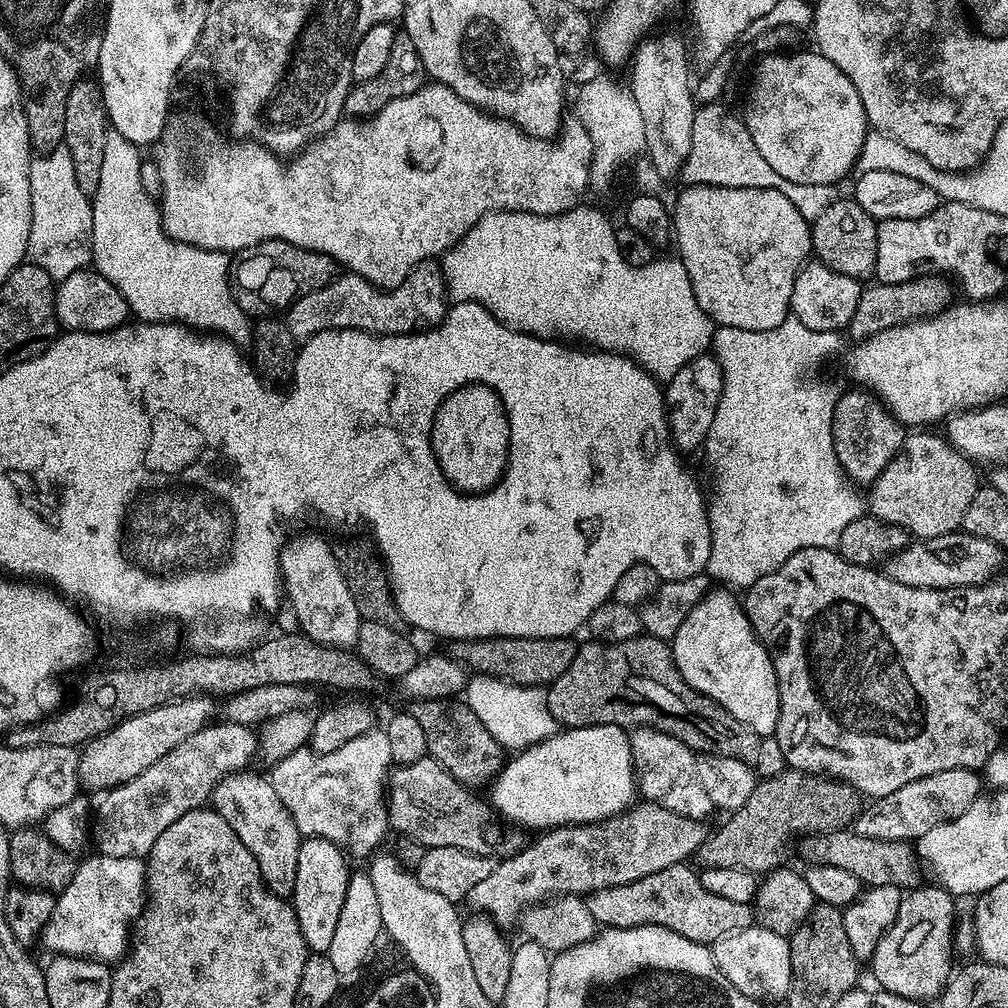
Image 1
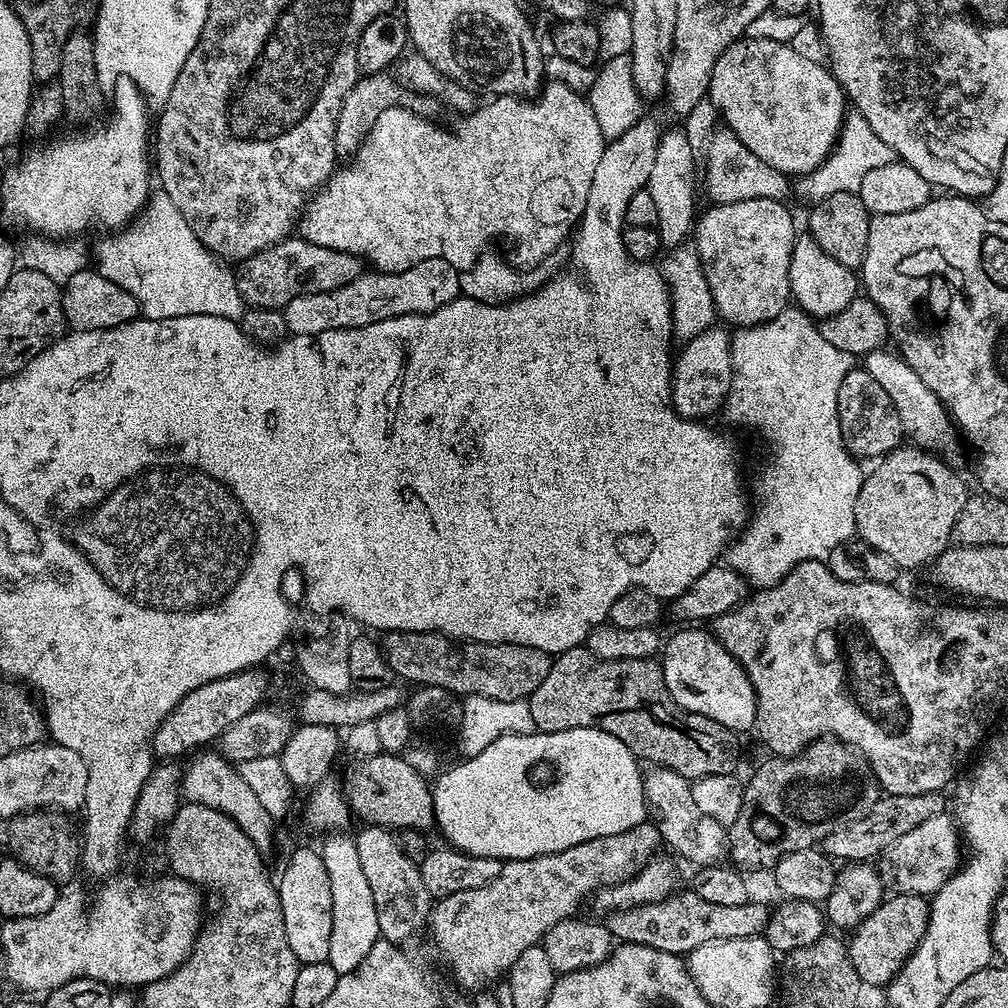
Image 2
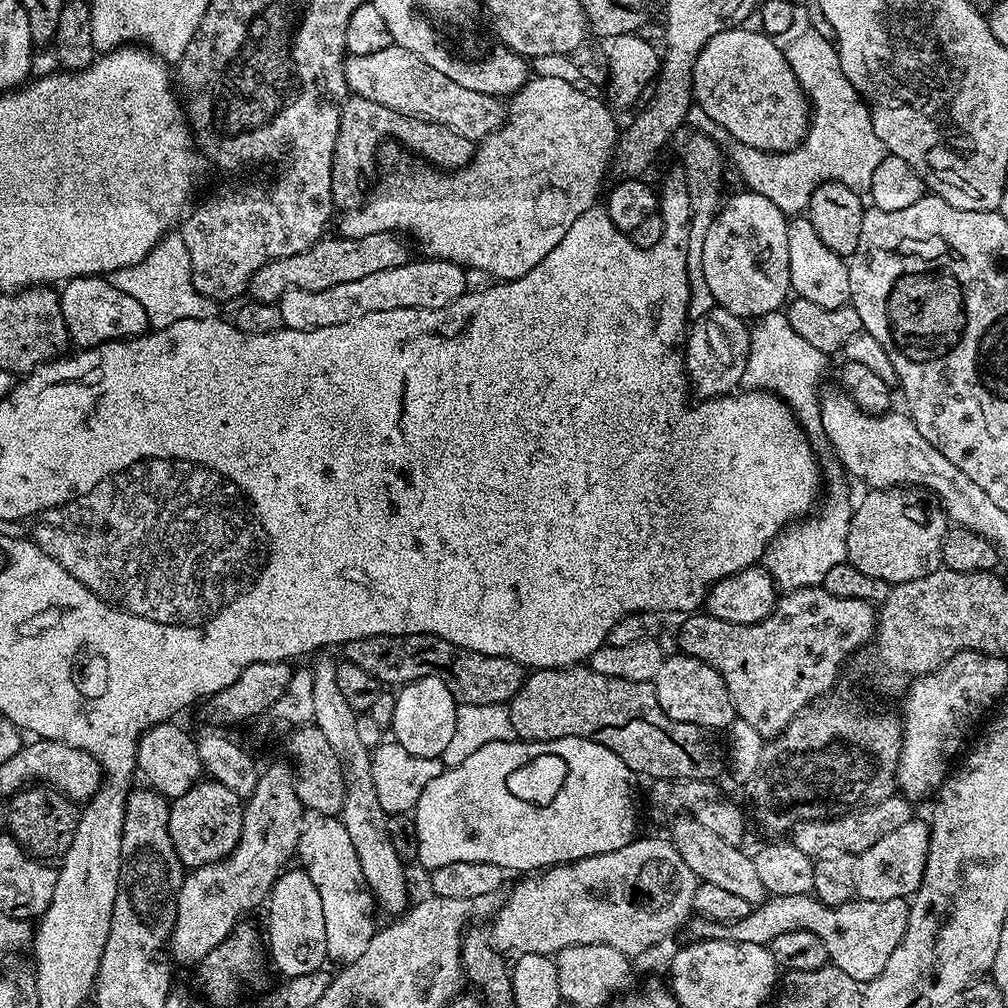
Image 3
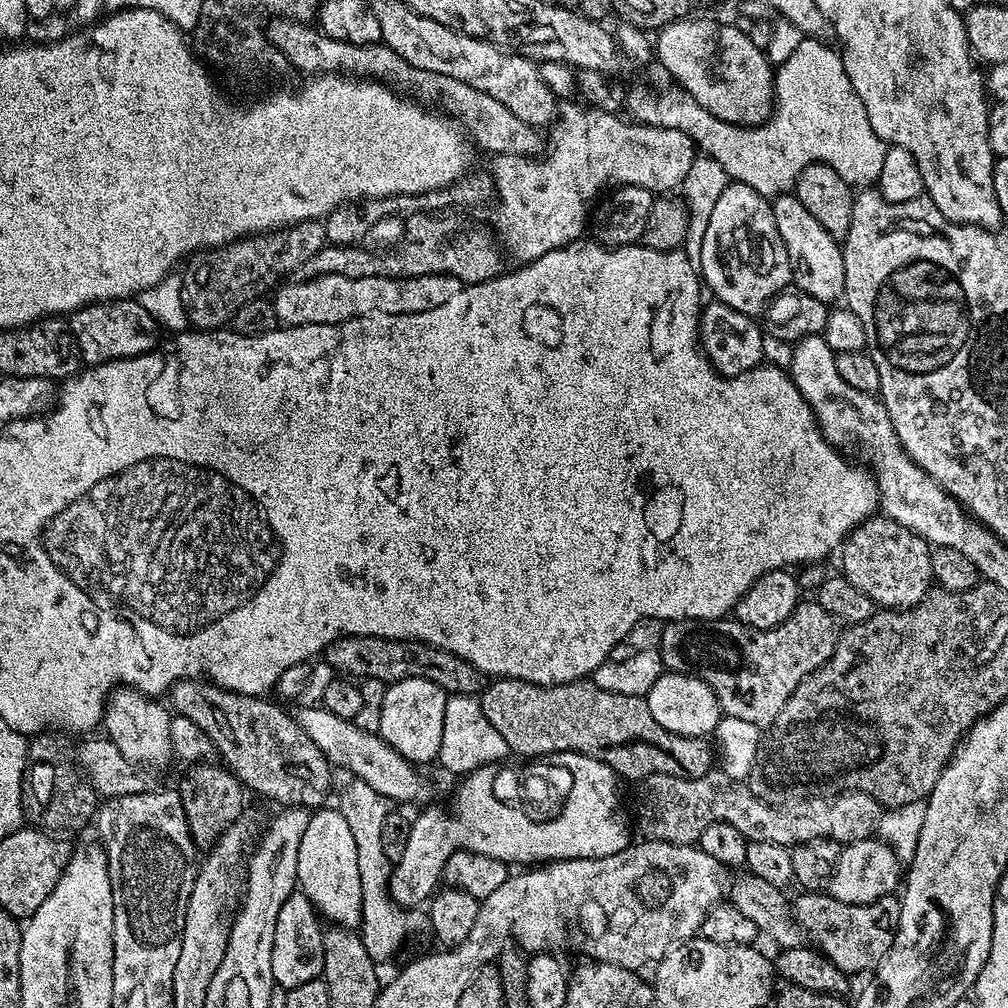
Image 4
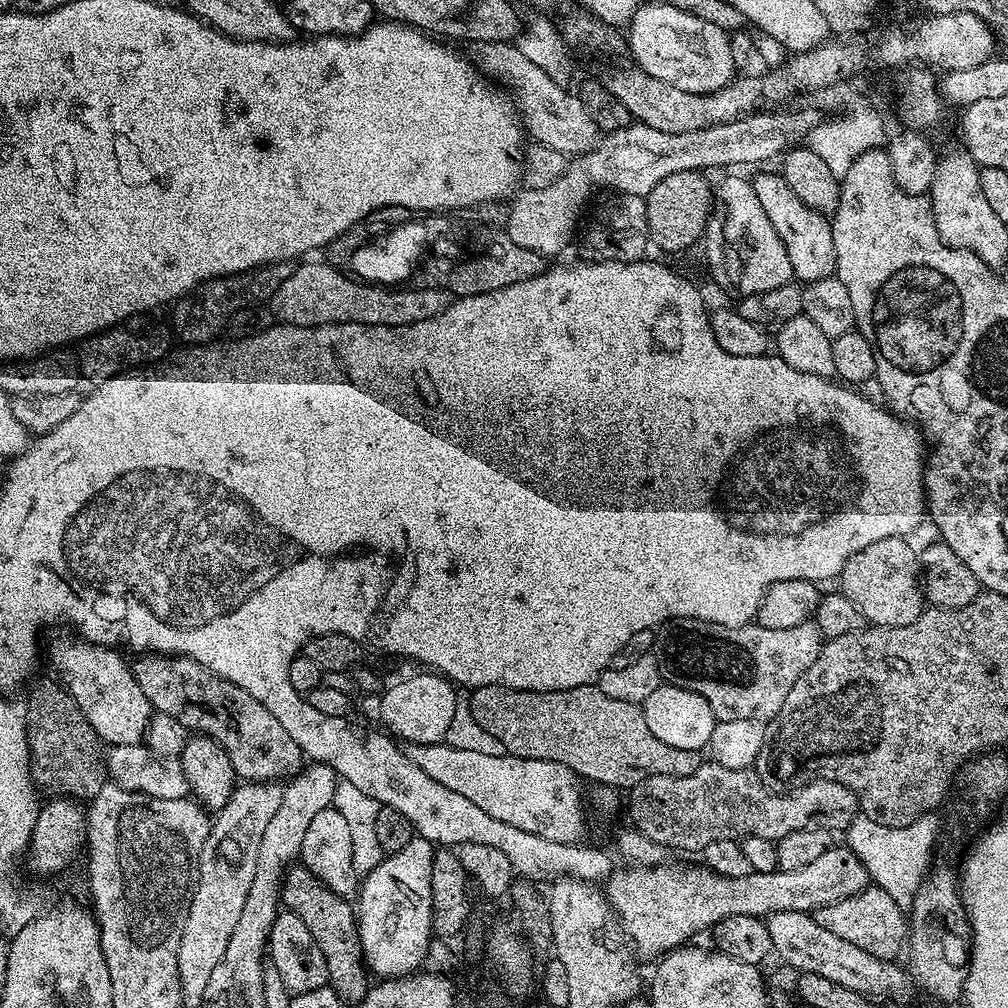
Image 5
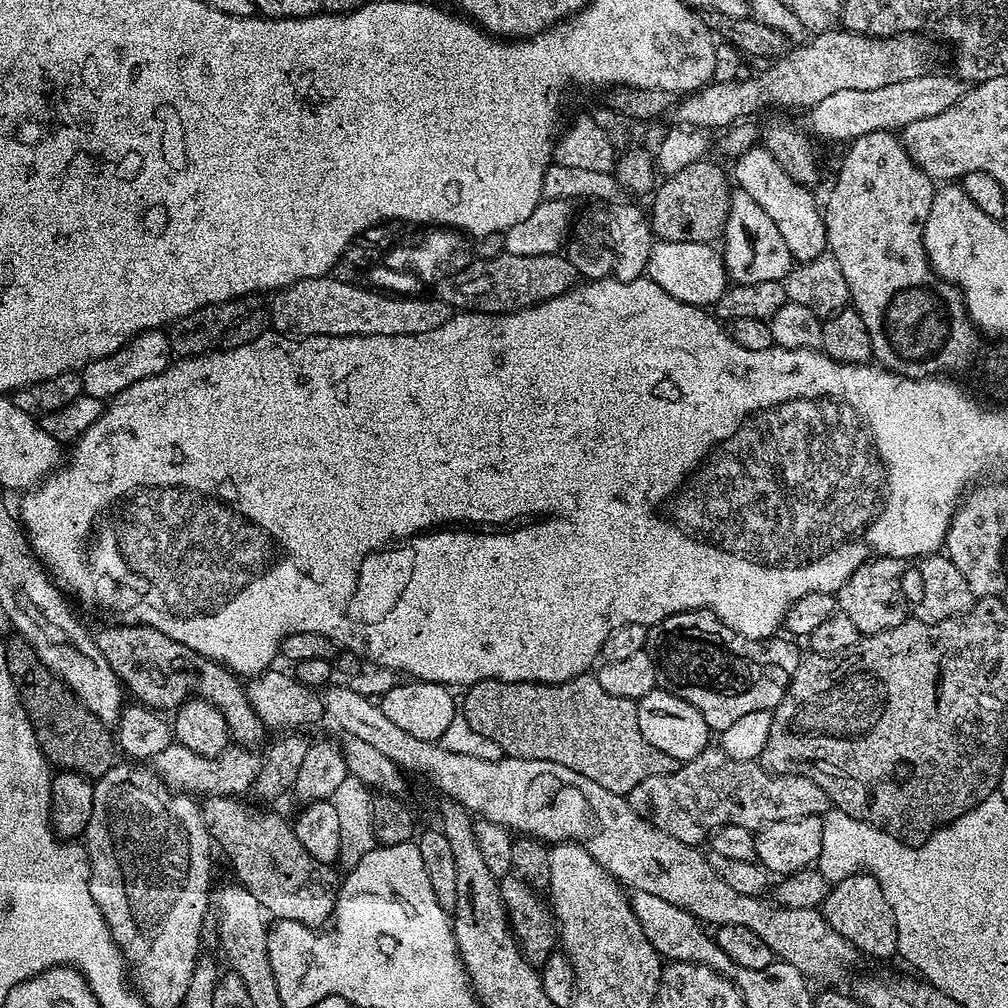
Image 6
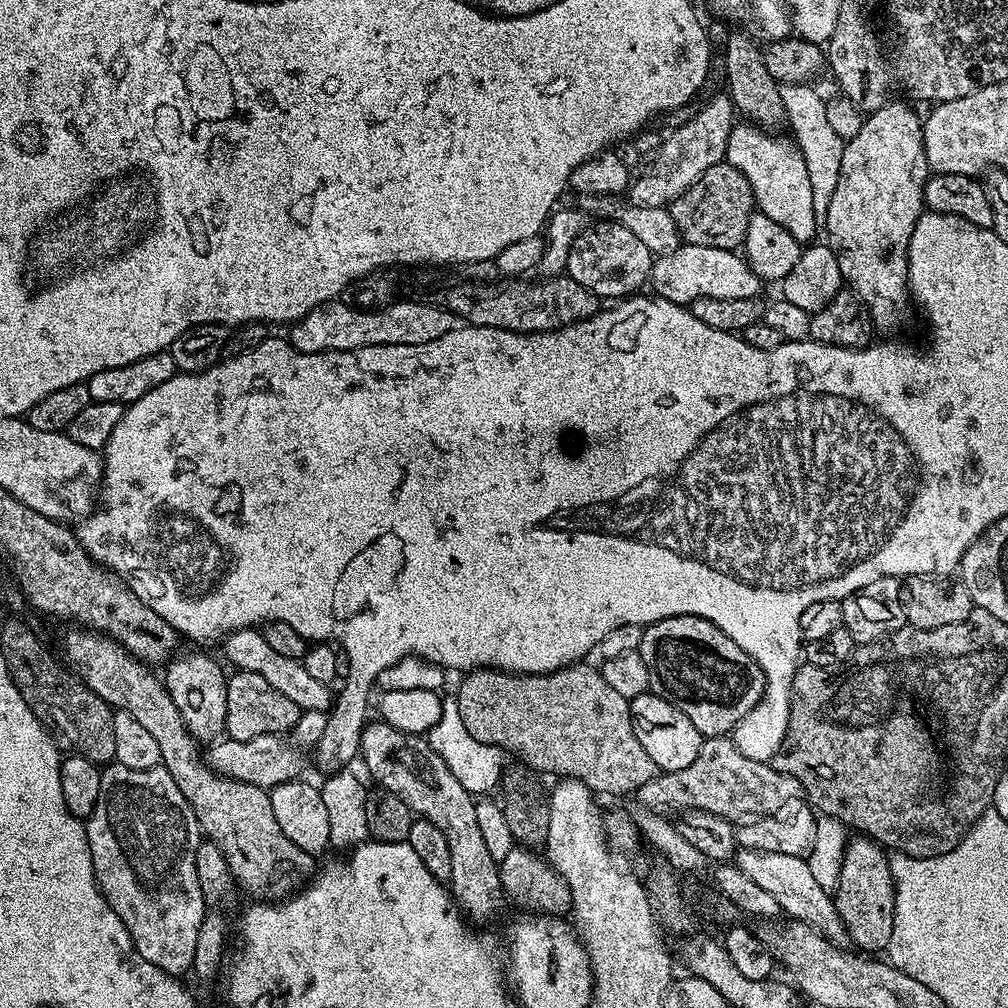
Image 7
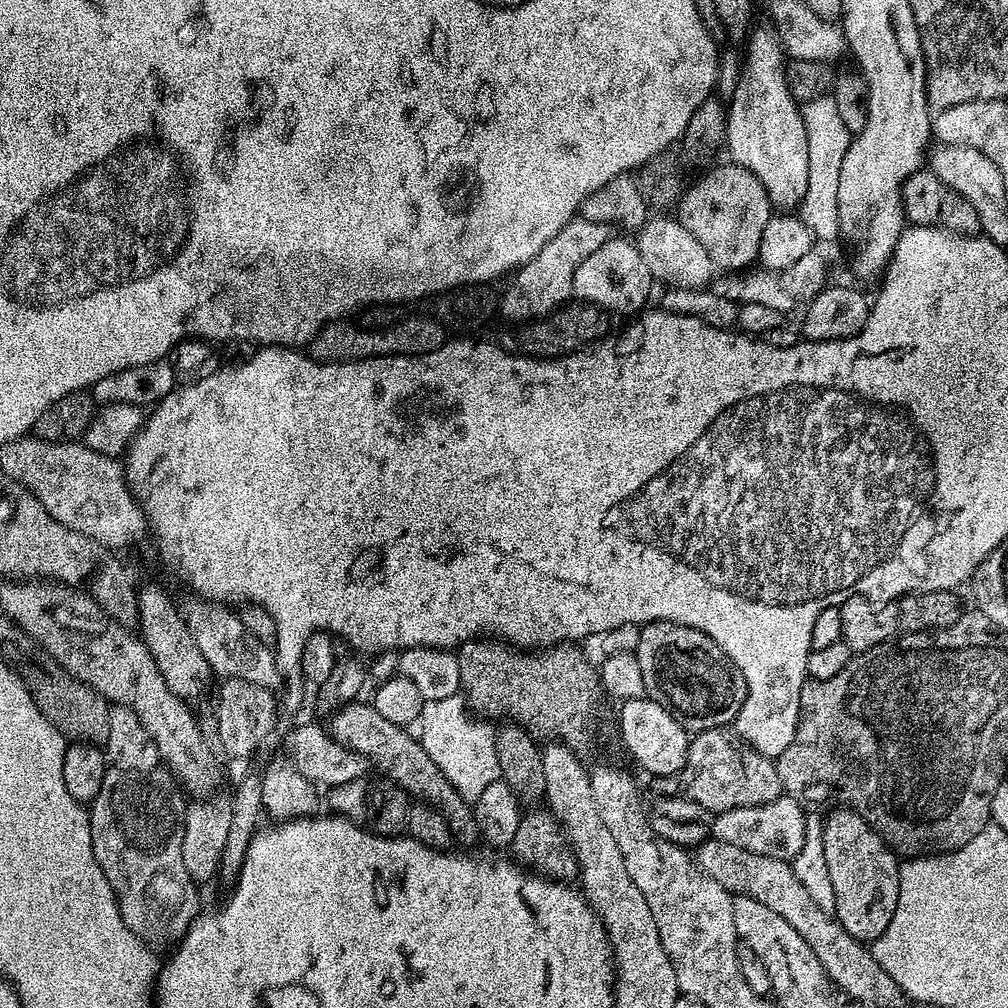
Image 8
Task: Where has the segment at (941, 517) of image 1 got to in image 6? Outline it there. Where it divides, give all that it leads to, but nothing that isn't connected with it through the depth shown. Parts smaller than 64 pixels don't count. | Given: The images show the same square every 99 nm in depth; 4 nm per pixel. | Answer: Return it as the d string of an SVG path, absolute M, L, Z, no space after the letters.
M877 556L867 560L845 582L838 593L839 611L846 614L858 626L861 636L873 636L882 630L890 630L909 619L910 604L904 601L905 561L889 556Z

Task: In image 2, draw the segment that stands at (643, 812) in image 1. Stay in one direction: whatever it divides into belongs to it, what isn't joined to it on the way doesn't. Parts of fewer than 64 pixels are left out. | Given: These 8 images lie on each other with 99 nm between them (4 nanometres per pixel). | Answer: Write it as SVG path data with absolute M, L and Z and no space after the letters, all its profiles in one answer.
M645 822L634 826L634 830L622 830L622 834L610 834L606 838L594 838L590 842L578 842L578 846L570 846L570 850L562 850L558 854L546 854L538 858L530 858L529 860L510 860L501 863L498 878L494 878L490 882L486 882L486 886L478 886L478 890L458 890L458 894L450 894L449 896L437 899L432 906L432 915L430 917L430 932L432 928L432 940L436 943L438 951L444 955L444 960L448 963L448 968L452 971L452 976L464 988L476 988L483 980L484 976L500 976L503 977L509 968L514 966L514 962L518 958L518 954L522 954L522 950L527 948L535 948L543 941L544 936L550 930L550 926L559 923L560 920L566 920L577 915L576 907L583 902L584 899L591 897L602 888L608 888L611 884L620 884L624 880L635 876L649 860L657 855L656 847L661 847L660 830L655 823Z

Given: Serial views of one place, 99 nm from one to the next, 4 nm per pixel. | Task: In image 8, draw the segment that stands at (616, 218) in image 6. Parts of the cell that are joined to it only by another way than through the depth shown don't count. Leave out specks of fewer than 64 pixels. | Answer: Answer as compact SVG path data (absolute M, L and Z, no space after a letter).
M609 238L578 266L574 274L573 297L577 301L593 304L596 308L602 308L609 314L615 312L632 312L636 314L645 307L648 295L652 292L654 281L650 270L646 270L646 262L642 262L642 254L636 249L631 239L616 240Z

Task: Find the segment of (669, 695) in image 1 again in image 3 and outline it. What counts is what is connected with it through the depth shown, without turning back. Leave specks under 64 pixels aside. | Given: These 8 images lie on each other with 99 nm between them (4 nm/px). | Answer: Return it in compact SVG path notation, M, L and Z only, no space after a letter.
M587 663L574 664L570 668L537 668L529 671L524 684L512 695L506 705L517 737L522 740L557 740L573 736L586 738L614 750L622 762L637 777L648 776L652 780L706 780L715 781L716 775L726 768L726 752L707 728L690 722L678 722L662 710L653 681L630 682L610 674L598 674Z

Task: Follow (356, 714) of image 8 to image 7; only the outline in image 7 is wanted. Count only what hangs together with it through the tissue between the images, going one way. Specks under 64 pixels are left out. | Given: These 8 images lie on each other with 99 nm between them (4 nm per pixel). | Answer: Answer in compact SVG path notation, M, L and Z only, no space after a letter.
M368 722L361 734L359 759L364 760L379 787L398 794L421 820L434 822L450 846L450 891L457 908L473 925L492 920L506 904L500 866L490 858L478 826L478 810L472 793L462 786L449 766L435 753L423 735L406 733L383 722Z

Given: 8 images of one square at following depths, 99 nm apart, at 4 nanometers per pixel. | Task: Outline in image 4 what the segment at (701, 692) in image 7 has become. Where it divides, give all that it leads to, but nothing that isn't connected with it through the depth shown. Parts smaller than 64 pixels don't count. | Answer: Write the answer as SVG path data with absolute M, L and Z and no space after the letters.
M808 598L796 605L786 622L770 630L751 628L735 618L665 623L658 651L665 669L686 666L689 673L706 681L714 690L723 715L754 722L754 726L764 730L778 718L778 710L786 706L786 698L794 694L796 687L834 654L837 639L838 621L815 599Z

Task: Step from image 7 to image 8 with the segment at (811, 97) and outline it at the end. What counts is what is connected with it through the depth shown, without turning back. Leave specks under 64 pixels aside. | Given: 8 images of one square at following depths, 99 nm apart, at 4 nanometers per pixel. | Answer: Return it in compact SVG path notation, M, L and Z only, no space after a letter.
M830 94L817 95L813 100L803 103L801 113L810 151L810 175L806 195L799 206L798 215L819 243L820 241L832 242L836 238L838 240L841 235L837 206L838 183L842 161L849 148L852 134L843 125L838 106L835 105Z

